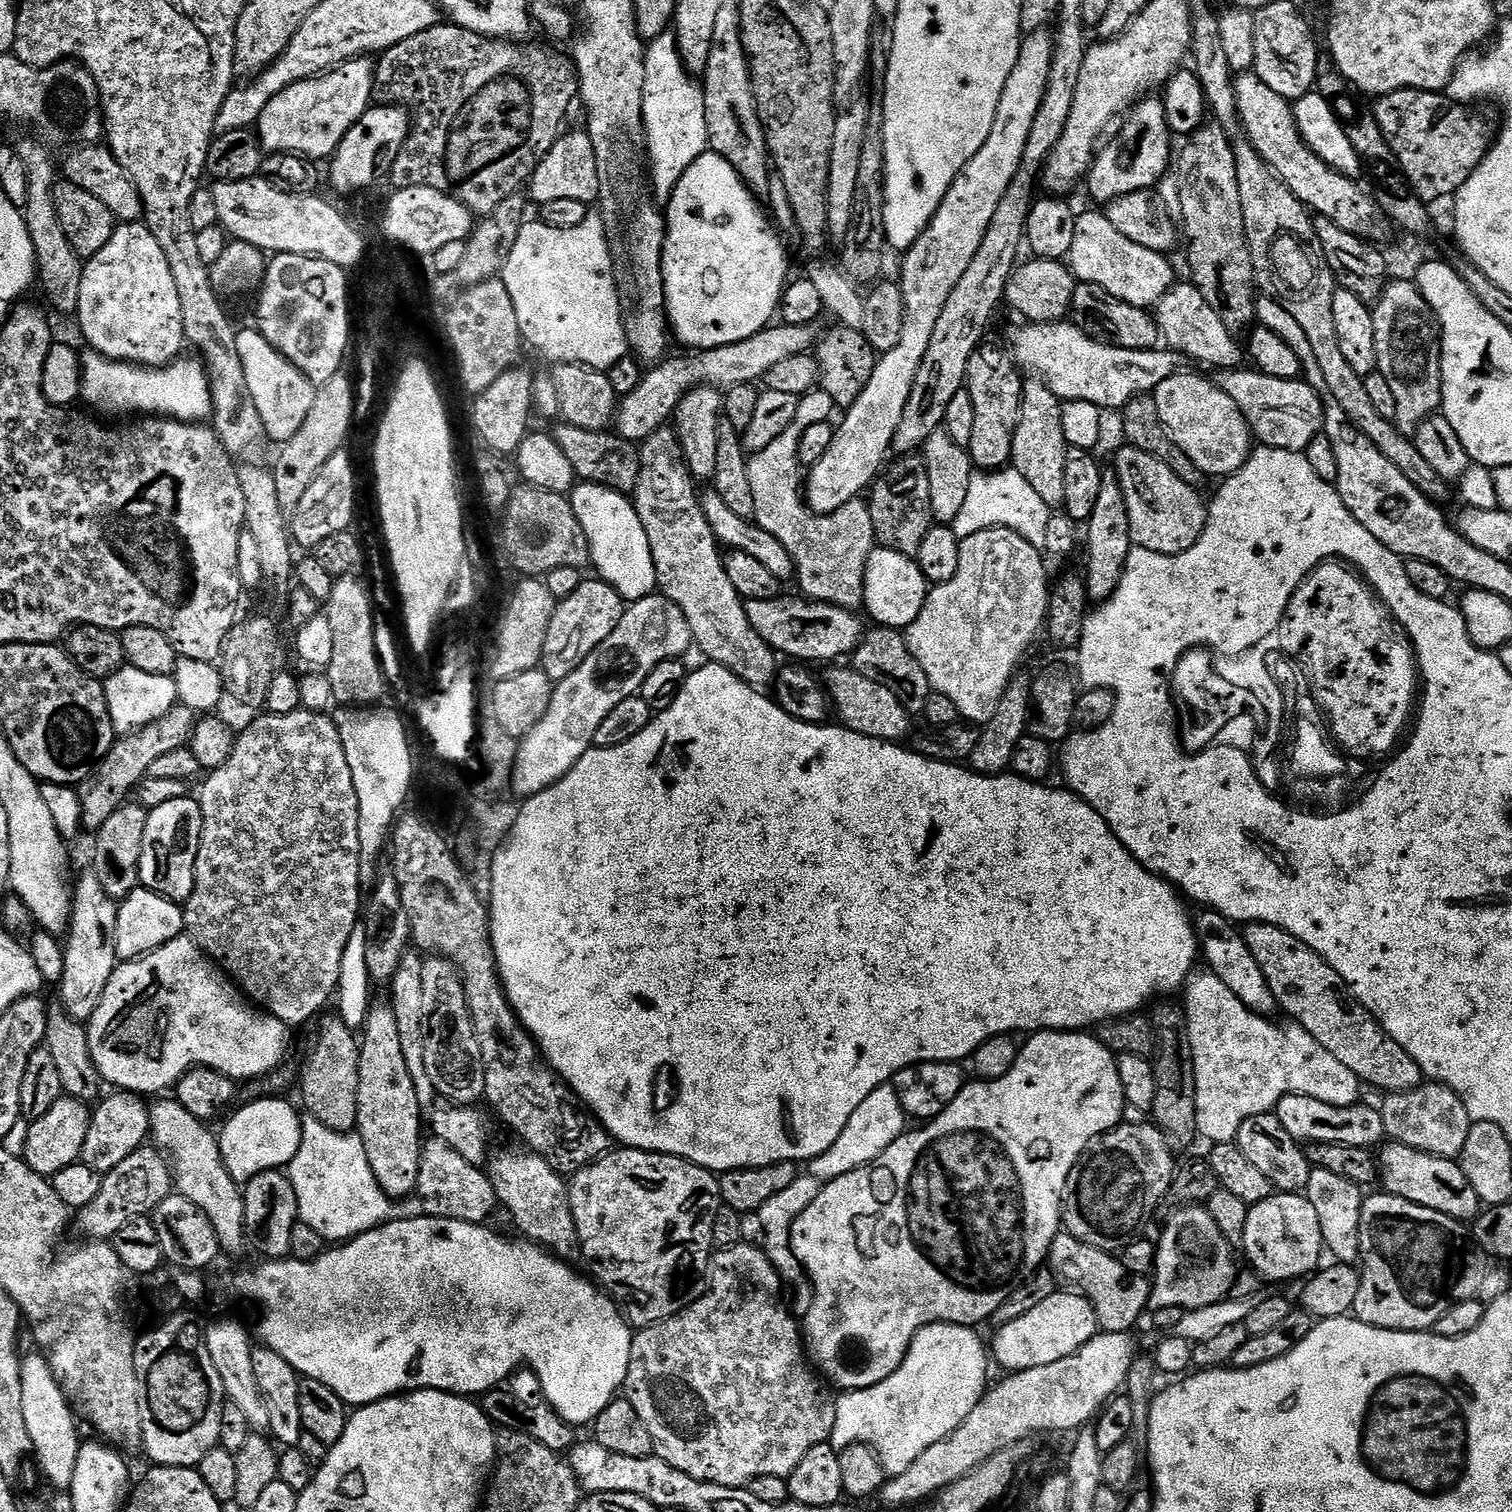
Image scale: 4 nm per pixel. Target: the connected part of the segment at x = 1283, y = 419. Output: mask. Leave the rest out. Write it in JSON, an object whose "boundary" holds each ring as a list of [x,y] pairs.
{"boundary":[[[1244,367],[1221,371],[1214,383],[1238,406],[1253,437],[1266,448],[1285,448],[1291,452],[1307,449],[1308,443],[1321,435],[1324,426],[1321,393],[1315,392],[1303,379],[1283,380]]]}

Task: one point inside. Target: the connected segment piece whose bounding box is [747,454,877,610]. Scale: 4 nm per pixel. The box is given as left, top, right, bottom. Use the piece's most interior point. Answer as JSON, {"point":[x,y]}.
{"point":[829,550]}

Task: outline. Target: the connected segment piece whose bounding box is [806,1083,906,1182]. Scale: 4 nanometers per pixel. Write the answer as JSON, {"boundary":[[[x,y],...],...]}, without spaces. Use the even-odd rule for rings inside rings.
{"boundary":[[[891,1083],[883,1084],[881,1088],[874,1090],[874,1094],[866,1098],[866,1102],[862,1102],[862,1106],[858,1106],[858,1110],[854,1110],[850,1122],[846,1122],[846,1130],[838,1134],[838,1142],[834,1142],[830,1150],[807,1161],[807,1175],[813,1176],[818,1181],[827,1182],[834,1178],[842,1178],[842,1174],[874,1162],[899,1136],[904,1135],[906,1131],[904,1123],[906,1117],[896,1092],[892,1089]]]}

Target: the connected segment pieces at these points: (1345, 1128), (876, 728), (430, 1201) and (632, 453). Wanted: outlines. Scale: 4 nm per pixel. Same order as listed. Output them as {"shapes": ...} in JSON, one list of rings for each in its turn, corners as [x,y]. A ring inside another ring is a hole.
{"shapes":[[[[1287,1096],[1277,1102],[1274,1114],[1280,1119],[1282,1126],[1286,1126],[1288,1133],[1301,1142],[1334,1142],[1375,1149],[1376,1143],[1385,1139],[1379,1107],[1367,1108],[1364,1102],[1357,1102],[1348,1108],[1339,1108],[1326,1106],[1326,1102],[1318,1102],[1318,1098]]],[[[844,666],[829,667],[832,669],[828,672],[828,688],[826,684],[831,711],[840,719],[837,721],[854,734],[862,734],[866,738],[889,742],[903,741],[903,736],[907,737],[913,731],[911,730],[913,717],[902,706],[902,702],[898,702],[898,698],[894,698],[894,694],[890,694],[886,686],[878,686],[878,682],[862,678],[862,674],[858,674],[855,668],[840,667]]],[[[435,1138],[425,1139],[420,1149],[420,1165],[418,1166],[418,1182],[414,1193],[415,1199],[420,1199],[423,1215],[450,1218],[458,1222],[471,1224],[484,1224],[492,1216],[492,1211],[497,1211],[498,1201],[496,1191],[488,1178],[488,1173],[481,1165],[466,1162],[458,1150],[446,1146],[446,1142]]],[[[557,423],[554,435],[562,454],[566,454],[570,466],[574,466],[577,481],[586,484],[601,484],[603,488],[612,488],[616,492],[632,494],[636,491],[640,473],[640,454],[637,445],[631,440],[623,440],[612,430],[582,430],[573,424]]]]}

